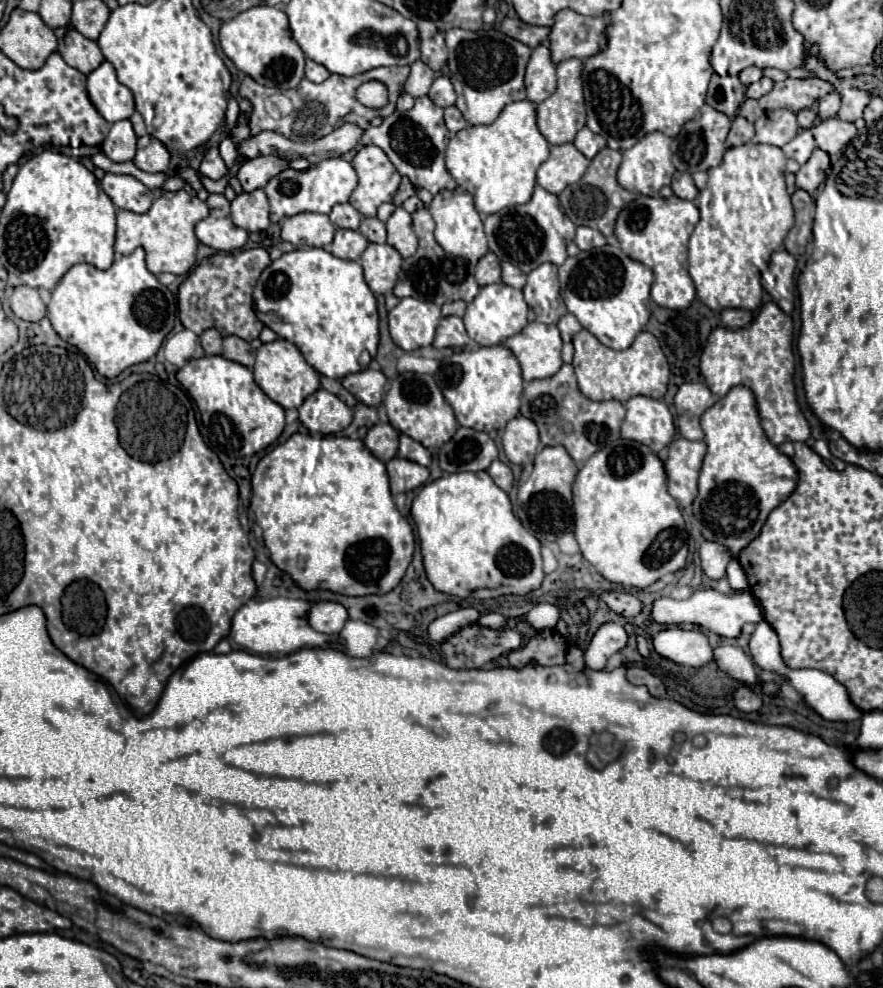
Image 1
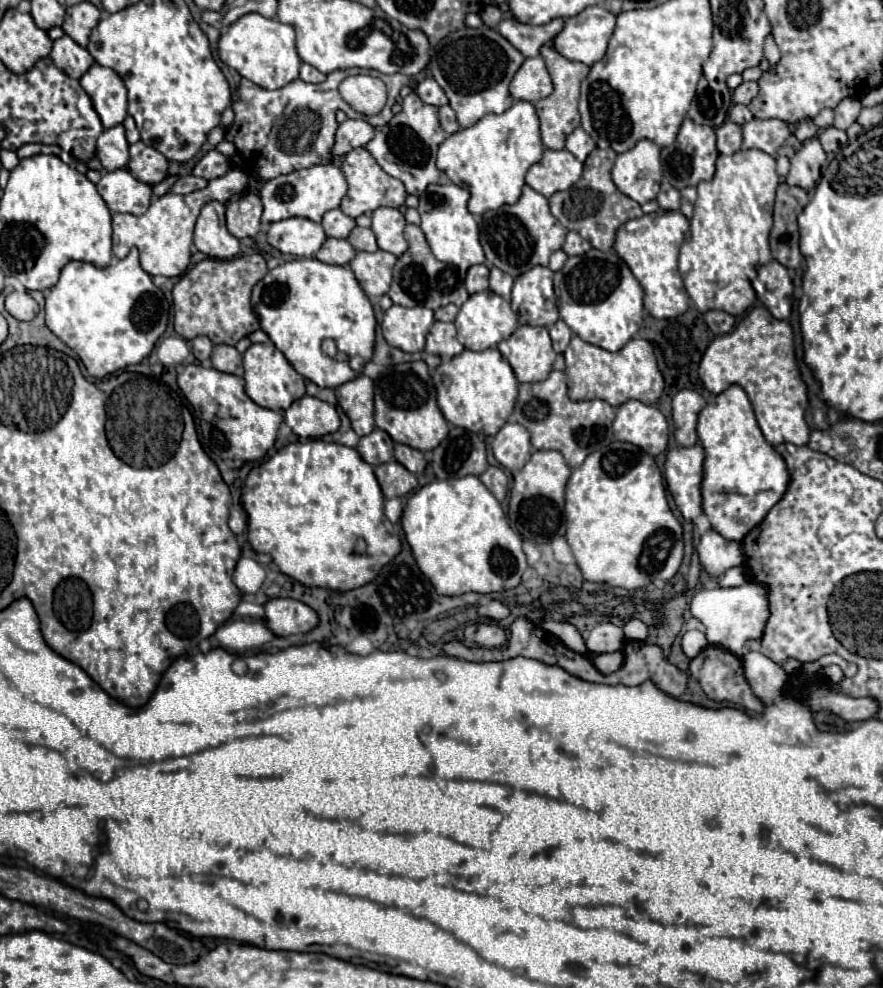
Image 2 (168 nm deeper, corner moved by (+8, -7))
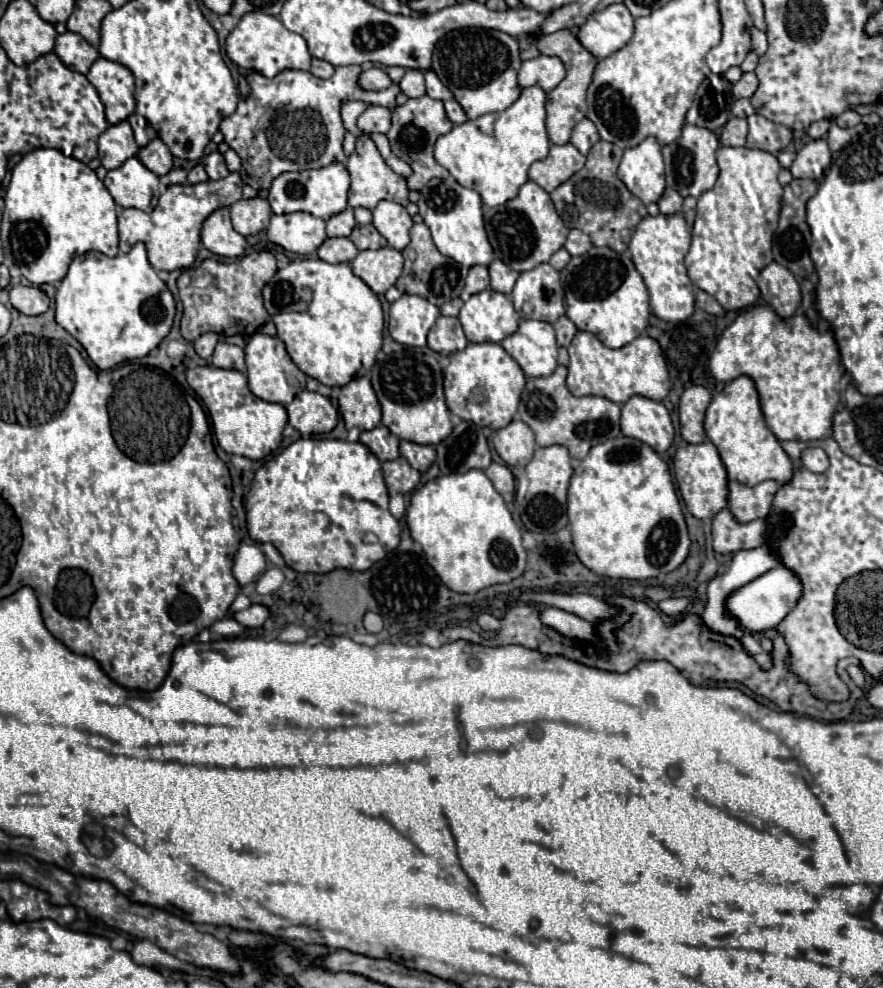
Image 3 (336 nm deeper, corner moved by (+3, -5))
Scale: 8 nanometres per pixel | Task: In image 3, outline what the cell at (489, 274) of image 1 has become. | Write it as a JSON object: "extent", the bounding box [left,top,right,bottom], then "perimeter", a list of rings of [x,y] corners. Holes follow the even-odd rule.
{"extent":[466,265,490,295],"perimeter":[[[474,265],[466,277],[466,293],[468,295],[474,295],[474,293],[480,293],[484,291],[486,287],[490,285],[490,279],[488,279],[488,267],[482,267],[482,265]]]}

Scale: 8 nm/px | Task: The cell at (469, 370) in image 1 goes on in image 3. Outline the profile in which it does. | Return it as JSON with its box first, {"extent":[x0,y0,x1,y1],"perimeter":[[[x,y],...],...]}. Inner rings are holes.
{"extent":[444,343,524,429],"perimeter":[[[468,343],[464,351],[456,351],[450,355],[450,363],[444,369],[444,393],[448,409],[462,417],[464,421],[472,421],[480,427],[502,429],[506,427],[518,409],[520,395],[524,389],[524,373],[520,365],[502,349],[498,343]],[[476,391],[482,391],[486,401],[474,403],[472,397]]]}

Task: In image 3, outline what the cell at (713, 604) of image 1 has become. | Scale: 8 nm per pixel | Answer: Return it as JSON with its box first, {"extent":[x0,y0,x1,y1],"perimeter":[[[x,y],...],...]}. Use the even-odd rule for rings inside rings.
{"extent":[726,565,802,633],"perimeter":[[[778,565],[768,573],[764,573],[762,577],[756,577],[742,589],[736,589],[734,593],[730,593],[730,597],[726,599],[726,613],[738,621],[742,631],[762,633],[766,629],[774,629],[790,613],[790,609],[794,609],[800,595],[802,595],[802,585],[798,585],[798,579],[794,577],[794,573]]]}

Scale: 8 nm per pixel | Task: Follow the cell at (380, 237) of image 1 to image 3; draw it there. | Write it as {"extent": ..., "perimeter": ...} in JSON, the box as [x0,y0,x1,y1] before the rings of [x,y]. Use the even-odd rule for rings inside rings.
{"extent":[350,225,386,249],"perimeter":[[[356,225],[350,235],[350,241],[354,241],[358,249],[380,249],[386,245],[384,237],[376,231],[374,225]]]}

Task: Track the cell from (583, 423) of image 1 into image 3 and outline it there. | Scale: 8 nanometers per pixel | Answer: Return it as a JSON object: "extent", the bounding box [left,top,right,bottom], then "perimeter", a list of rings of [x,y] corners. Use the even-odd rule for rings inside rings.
{"extent":[518,365,620,459],"perimeter":[[[558,365],[558,369],[550,377],[528,379],[518,415],[526,425],[530,425],[540,447],[562,445],[570,451],[570,457],[584,459],[594,445],[620,435],[620,405],[596,395],[574,397],[566,387],[566,373],[566,367]]]}

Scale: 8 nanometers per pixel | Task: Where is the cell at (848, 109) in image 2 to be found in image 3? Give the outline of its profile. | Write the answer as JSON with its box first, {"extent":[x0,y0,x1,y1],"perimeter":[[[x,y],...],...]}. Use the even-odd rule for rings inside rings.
{"extent":[836,111,860,127],"perimeter":[[[844,111],[844,113],[840,113],[838,117],[836,117],[836,123],[838,123],[838,127],[854,127],[854,125],[858,125],[860,123],[860,115],[858,113],[854,113],[854,111]]]}

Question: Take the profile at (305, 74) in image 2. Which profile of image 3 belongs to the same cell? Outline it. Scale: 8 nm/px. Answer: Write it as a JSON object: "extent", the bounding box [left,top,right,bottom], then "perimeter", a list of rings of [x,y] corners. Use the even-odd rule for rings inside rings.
{"extent":[310,59,334,79],"perimeter":[[[312,59],[310,73],[312,73],[312,75],[316,75],[316,77],[320,77],[320,79],[328,79],[328,77],[332,77],[334,67],[332,67],[330,63],[322,61],[322,59]]]}

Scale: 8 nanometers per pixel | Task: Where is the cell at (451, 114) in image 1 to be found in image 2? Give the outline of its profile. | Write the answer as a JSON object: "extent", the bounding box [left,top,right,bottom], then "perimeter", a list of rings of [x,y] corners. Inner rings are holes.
{"extent":[439,105,459,133],"perimeter":[[[445,105],[445,107],[439,107],[439,121],[441,121],[441,127],[447,131],[447,133],[455,133],[459,131],[459,123],[455,119],[455,111]]]}

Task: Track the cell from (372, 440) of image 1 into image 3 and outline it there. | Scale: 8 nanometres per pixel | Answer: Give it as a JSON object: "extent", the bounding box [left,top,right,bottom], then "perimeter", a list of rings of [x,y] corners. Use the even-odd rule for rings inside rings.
{"extent":[360,425,400,461],"perimeter":[[[378,425],[372,431],[362,431],[360,443],[366,445],[380,461],[392,461],[400,455],[398,437],[394,433],[390,433],[390,429],[386,429],[384,425]]]}

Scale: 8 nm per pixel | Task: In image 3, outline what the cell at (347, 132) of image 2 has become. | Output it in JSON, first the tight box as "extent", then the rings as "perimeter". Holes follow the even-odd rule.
{"extent":[358,107,392,135],"perimeter":[[[368,107],[360,117],[358,117],[358,129],[362,135],[370,133],[386,133],[390,129],[390,117],[392,113],[382,107]]]}

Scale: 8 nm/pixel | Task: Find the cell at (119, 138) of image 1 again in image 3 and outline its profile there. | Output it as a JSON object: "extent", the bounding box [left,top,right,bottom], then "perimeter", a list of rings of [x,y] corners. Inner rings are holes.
{"extent":[98,121,138,169],"perimeter":[[[128,121],[118,125],[110,125],[98,139],[98,153],[102,165],[110,169],[118,169],[126,159],[138,153],[138,145],[132,135],[132,127]]]}

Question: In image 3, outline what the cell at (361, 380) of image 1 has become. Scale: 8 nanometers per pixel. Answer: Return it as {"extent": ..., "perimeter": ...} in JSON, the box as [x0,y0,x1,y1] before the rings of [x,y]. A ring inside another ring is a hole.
{"extent":[338,375,380,431],"perimeter":[[[366,375],[356,377],[342,387],[338,405],[344,417],[346,429],[358,427],[362,431],[370,431],[380,425],[380,403]]]}

